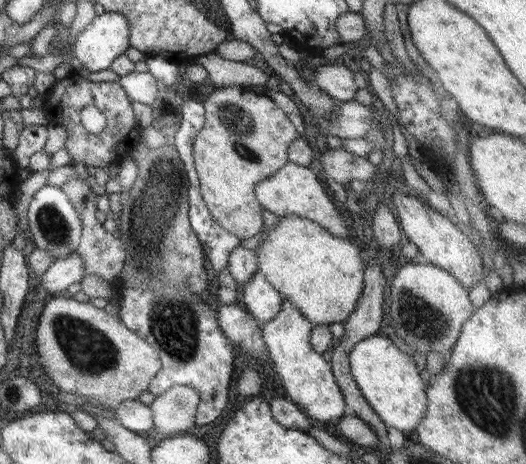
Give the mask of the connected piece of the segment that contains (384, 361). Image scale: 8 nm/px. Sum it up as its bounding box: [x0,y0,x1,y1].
[349,334,428,431]

